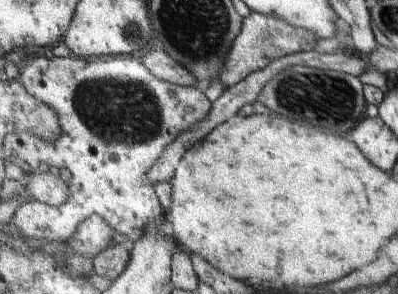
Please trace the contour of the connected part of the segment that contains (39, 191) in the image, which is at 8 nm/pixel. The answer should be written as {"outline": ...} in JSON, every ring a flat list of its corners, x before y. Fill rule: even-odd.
{"outline":[[35,170,23,181,30,195,49,206,63,206,70,197,70,186,59,175]]}

